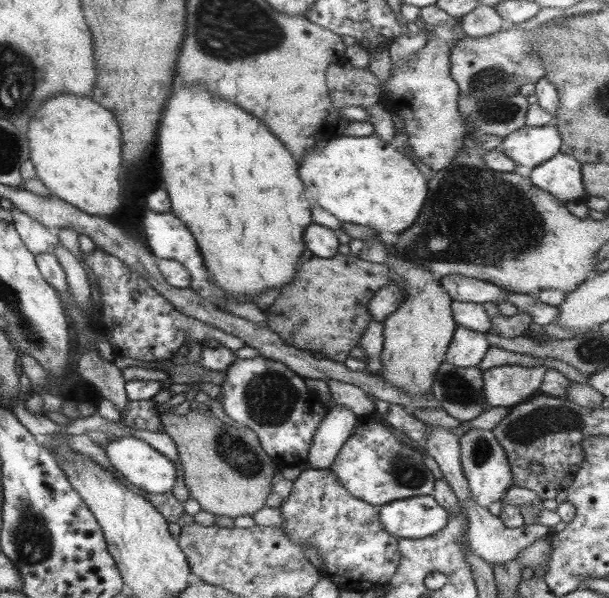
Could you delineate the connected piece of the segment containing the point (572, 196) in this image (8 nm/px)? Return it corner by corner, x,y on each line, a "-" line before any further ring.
557,153
531,169
529,180
562,203
585,197
581,180
581,165
571,156

